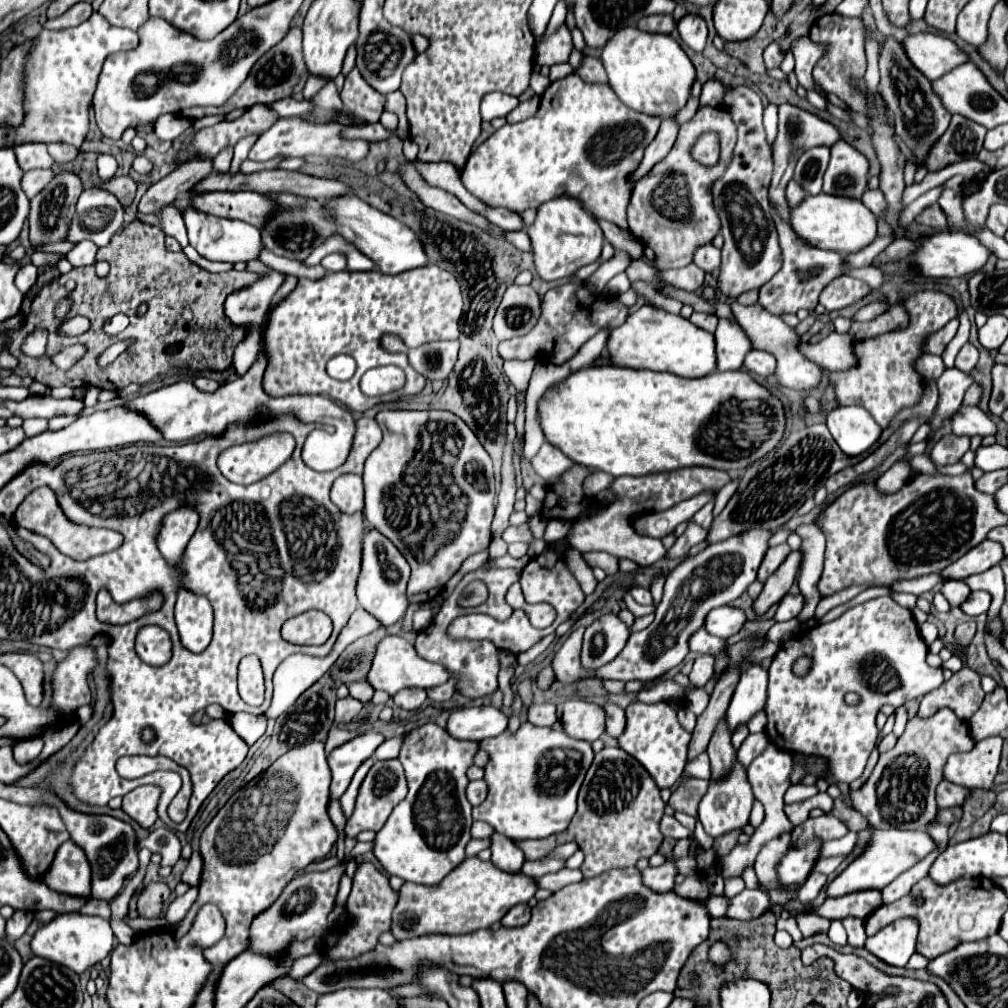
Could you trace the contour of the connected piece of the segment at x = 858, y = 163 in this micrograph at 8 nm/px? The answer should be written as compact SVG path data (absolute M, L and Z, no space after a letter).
M839 139L831 147L831 161L823 177L823 191L829 195L861 197L867 189L869 162L857 149Z

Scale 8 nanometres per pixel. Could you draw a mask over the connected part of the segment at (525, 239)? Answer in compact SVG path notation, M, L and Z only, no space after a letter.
M509 231L509 233L501 233L503 239L507 239L511 245L515 245L519 251L525 251L525 253L531 253L531 239L525 231Z

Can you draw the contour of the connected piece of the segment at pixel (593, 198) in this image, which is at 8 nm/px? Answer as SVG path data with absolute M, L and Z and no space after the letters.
M571 73L565 79L553 81L545 89L545 93L541 95L539 111L533 117L513 125L507 123L497 129L485 143L481 143L469 157L461 173L461 181L465 189L477 199L491 203L491 207L507 207L509 211L539 207L543 201L567 193L579 199L583 207L599 219L607 219L627 229L625 209L631 199L631 185L627 183L627 175L641 163L643 151L655 139L659 125L659 117L643 115L639 111L623 107L609 85L589 85L579 75Z

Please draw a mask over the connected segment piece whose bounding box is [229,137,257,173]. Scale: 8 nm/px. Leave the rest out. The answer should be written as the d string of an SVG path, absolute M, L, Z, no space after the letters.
M247 137L247 139L241 139L237 145L235 145L235 157L233 157L233 163L231 163L231 169L229 169L229 173L239 173L239 167L241 167L241 163L247 159L247 153L249 153L249 149L253 147L253 143L257 141L257 137Z

